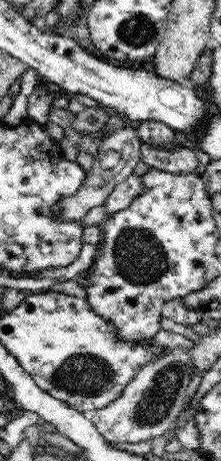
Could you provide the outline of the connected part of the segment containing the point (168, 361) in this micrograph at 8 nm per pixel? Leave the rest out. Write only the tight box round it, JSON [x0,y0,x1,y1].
[92,347,193,442]

